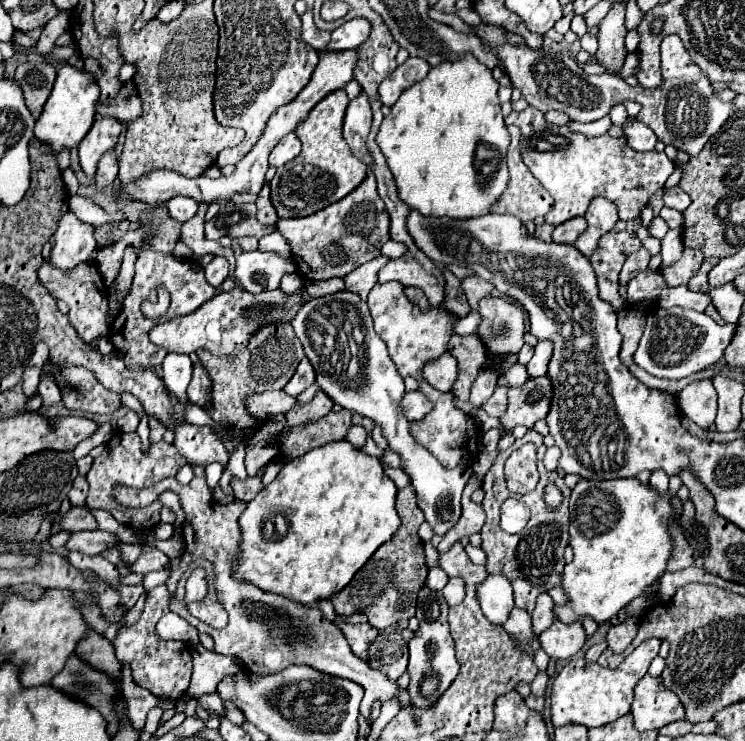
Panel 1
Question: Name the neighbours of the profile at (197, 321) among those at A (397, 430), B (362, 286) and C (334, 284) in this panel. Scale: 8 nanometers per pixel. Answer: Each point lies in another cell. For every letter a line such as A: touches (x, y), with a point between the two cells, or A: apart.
A: touches (298, 310)
B: apart
C: touches (306, 290)

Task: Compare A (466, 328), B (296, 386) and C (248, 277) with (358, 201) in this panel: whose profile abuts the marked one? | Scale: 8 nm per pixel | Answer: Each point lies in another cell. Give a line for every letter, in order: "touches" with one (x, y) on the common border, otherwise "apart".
A: apart
B: apart
C: touches (294, 263)

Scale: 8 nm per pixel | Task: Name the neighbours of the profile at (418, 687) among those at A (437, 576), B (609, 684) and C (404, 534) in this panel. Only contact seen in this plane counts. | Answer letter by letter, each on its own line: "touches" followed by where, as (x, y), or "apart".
A: touches (431, 588)
B: apart
C: touches (416, 600)

